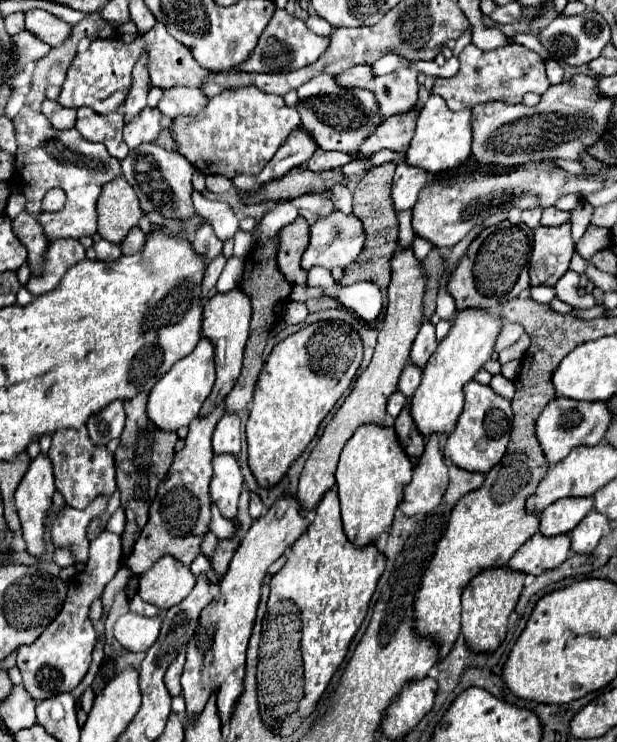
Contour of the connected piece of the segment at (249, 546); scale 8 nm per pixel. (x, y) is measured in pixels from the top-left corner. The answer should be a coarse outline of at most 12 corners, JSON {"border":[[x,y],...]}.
{"border":[[281,496],[245,532],[187,644],[187,714],[241,694],[267,568],[307,528]]}

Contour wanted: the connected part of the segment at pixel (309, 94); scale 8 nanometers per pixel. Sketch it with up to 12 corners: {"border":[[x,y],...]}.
{"border":[[317,76],[299,114],[323,150],[355,154],[383,116],[371,90]]}

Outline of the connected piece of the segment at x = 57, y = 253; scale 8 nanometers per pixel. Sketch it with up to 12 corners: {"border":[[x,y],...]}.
{"border":[[73,238],[53,240],[27,290],[33,296],[53,290],[63,274],[85,260]]}

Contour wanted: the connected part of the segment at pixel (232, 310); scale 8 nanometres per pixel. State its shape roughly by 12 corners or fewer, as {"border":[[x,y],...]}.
{"border":[[241,288],[203,306],[203,336],[215,344],[217,380],[207,416],[233,388],[249,336],[251,304]]}

